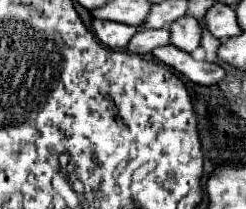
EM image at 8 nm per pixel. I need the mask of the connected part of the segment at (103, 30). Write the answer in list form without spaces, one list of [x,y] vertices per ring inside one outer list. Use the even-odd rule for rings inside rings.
[[[94,20],[92,28],[94,28],[96,38],[112,50],[116,50],[116,48],[124,50],[126,44],[130,42],[130,38],[138,32],[134,26],[118,24],[118,22],[110,22],[110,20]]]

